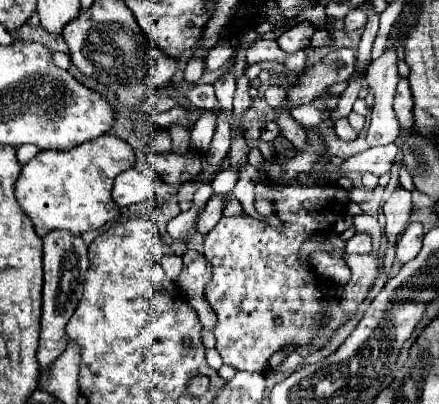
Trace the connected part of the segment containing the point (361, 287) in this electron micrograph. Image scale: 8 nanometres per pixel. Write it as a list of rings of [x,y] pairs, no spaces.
[[[343,254],[345,262],[351,266],[353,276],[349,284],[343,290],[341,306],[345,312],[355,314],[363,300],[369,296],[371,288],[375,286],[375,280],[379,276],[379,258],[375,254]]]

